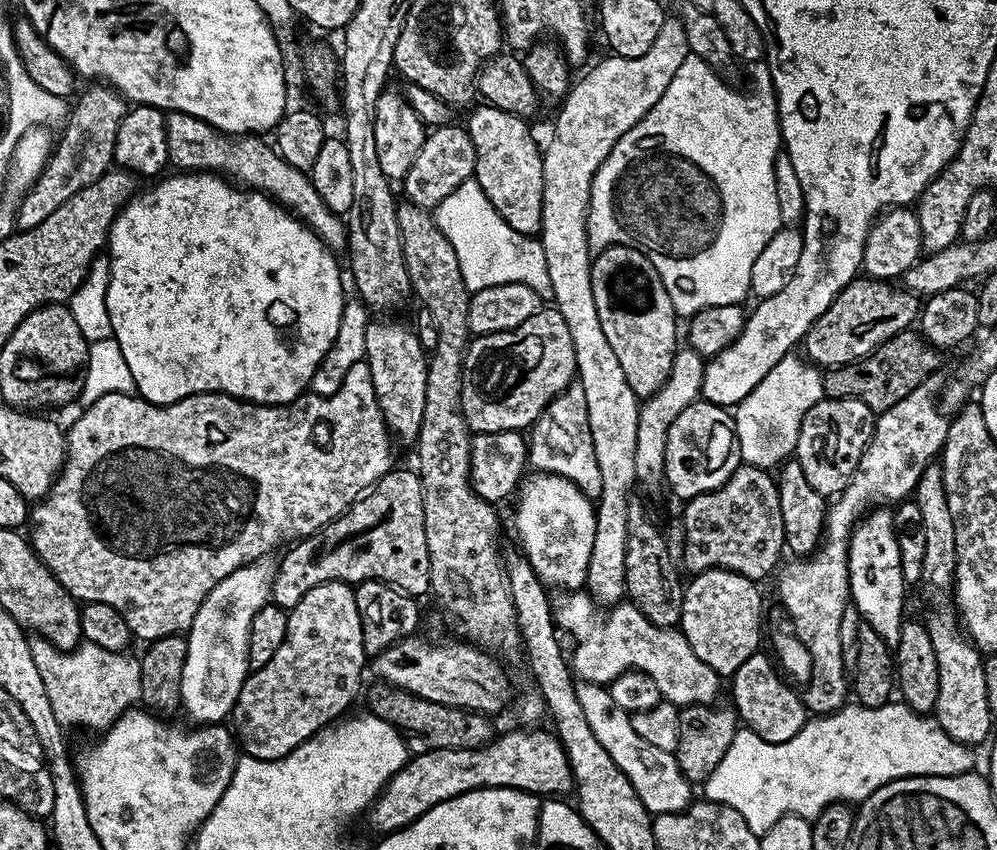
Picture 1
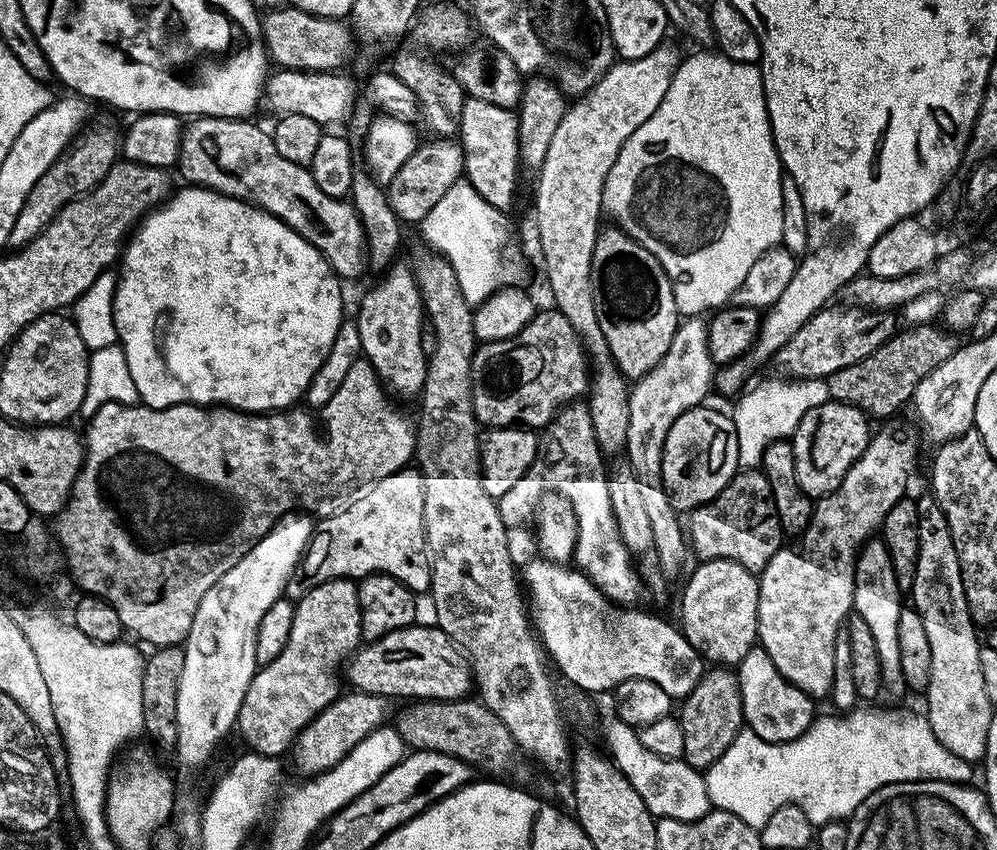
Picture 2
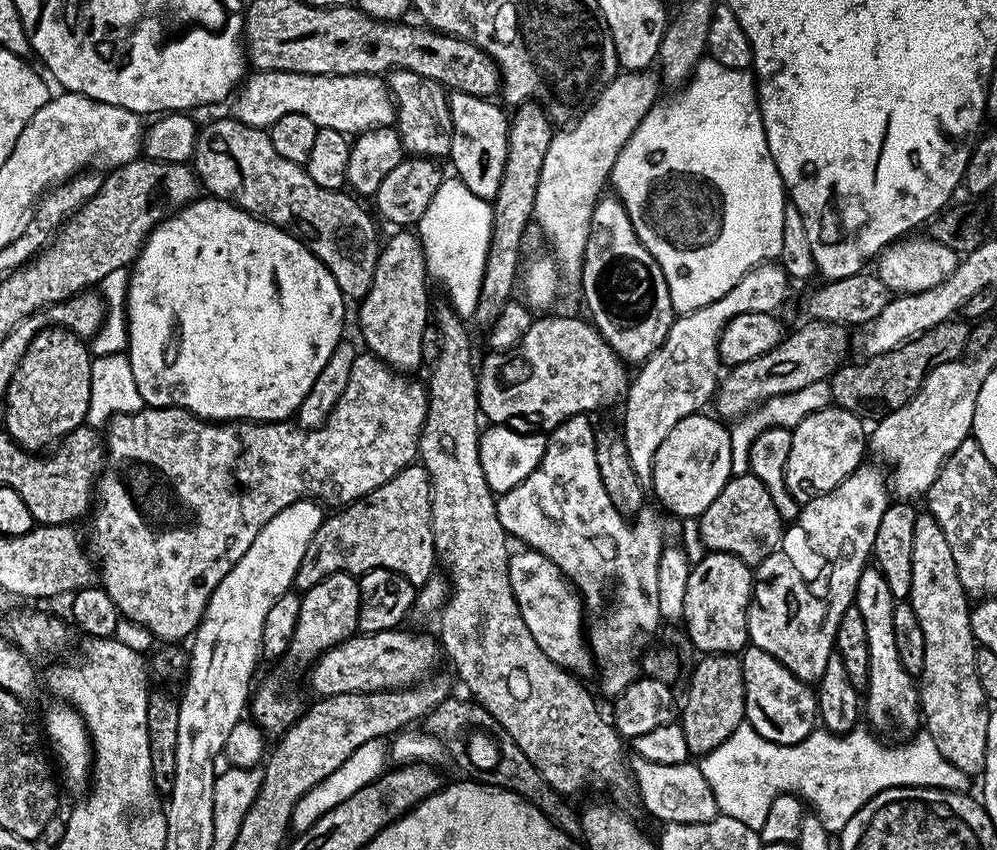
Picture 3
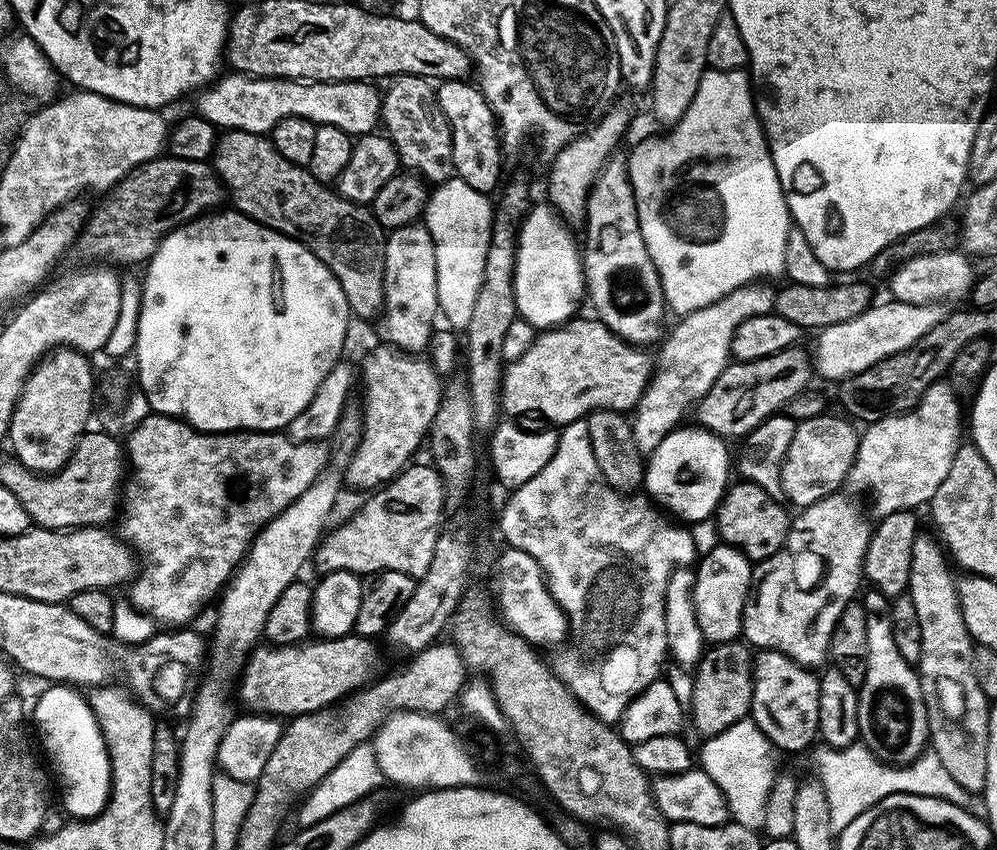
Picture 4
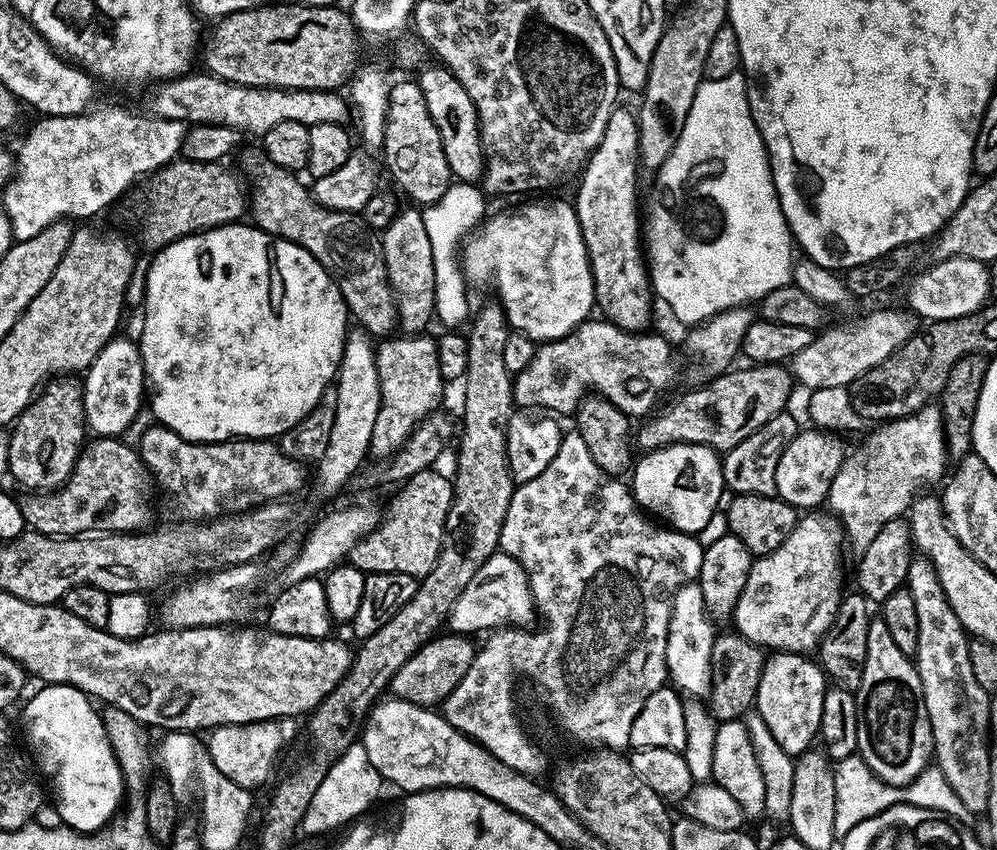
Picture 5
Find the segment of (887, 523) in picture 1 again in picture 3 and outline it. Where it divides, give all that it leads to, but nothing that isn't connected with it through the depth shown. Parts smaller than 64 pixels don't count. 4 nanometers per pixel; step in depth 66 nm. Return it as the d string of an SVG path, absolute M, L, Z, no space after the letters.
M875 566L864 568L858 578L854 607L866 622L866 642L870 646L866 720L869 720L867 723L874 729L875 735L888 742L911 740L922 724L917 681L908 673L906 666L902 666L902 658L898 658L898 646L894 643L894 610L897 603L880 569Z

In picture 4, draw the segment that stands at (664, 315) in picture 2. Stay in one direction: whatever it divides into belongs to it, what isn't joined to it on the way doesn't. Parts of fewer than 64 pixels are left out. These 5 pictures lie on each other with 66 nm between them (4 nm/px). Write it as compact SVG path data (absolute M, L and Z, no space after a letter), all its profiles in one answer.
M613 155L607 160L598 174L595 184L588 194L588 205L584 208L584 240L582 236L582 263L584 266L584 286L587 303L592 303L595 319L625 340L627 344L637 346L655 345L661 339L660 327L664 324L664 291L654 262L646 250L642 230L638 226L638 210L634 202L632 187L628 181L628 162L623 155Z

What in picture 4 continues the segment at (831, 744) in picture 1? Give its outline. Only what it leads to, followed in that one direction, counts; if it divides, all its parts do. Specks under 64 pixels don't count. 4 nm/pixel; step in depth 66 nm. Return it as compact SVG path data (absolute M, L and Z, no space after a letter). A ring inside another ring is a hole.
M745 718L734 722L734 726L730 726L726 730L722 730L722 734L717 736L709 736L703 741L704 744L698 748L698 764L699 767L709 776L718 786L718 790L722 790L722 794L728 803L728 815L733 821L753 830L763 829L764 826L764 807L766 806L766 798L772 789L772 783L776 781L778 775L778 767L776 768L776 760L772 743L762 734L759 728L751 718ZM859 742L842 749L820 746L812 756L812 764L816 767L815 779L820 781L822 790L826 790L826 802L830 802L830 830L834 834L846 830L846 826L850 826L858 814L870 810L870 806L882 798L890 798L890 794L901 792L940 798L963 808L968 808L971 800L974 800L973 793L962 790L962 786L954 782L946 766L942 766L942 758L931 750L923 752L913 764L897 766L883 764Z

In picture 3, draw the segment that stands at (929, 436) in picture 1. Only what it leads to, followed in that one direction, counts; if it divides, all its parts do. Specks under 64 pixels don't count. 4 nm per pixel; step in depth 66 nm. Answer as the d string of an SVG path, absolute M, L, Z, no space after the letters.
M861 466L857 468L855 472L849 474L841 484L834 486L834 490L830 490L826 494L822 494L818 498L814 498L810 502L806 502L802 505L798 518L791 521L791 523L785 527L784 534L780 538L780 547L777 548L776 551L771 552L761 564L755 565L754 583L752 585L752 601L748 607L748 638L751 647L761 648L770 654L774 654L774 658L778 658L778 662L782 662L782 666L786 666L786 670L790 670L799 680L805 682L818 682L822 678L826 666L830 662L830 658L834 655L838 622L842 622L842 614L846 614L846 610L853 607L856 598L858 578L862 574L862 570L869 567L874 534L878 534L878 525L882 523L882 514L886 514L889 503L889 477L885 475L885 473L883 476L883 474L876 468Z

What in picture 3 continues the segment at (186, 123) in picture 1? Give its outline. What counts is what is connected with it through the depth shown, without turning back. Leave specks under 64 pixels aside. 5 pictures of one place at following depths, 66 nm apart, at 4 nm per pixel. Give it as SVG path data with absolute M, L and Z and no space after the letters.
M235 118L227 119L212 120L205 128L203 125L199 129L194 171L203 187L207 191L209 188L212 191L209 193L215 199L225 200L227 204L251 212L253 216L259 216L261 220L283 228L297 240L303 240L310 251L328 267L345 297L352 299L353 296L353 301L356 302L363 300L374 282L374 270L378 266L378 258L382 251L382 236L376 233L376 224L372 221L373 213L368 213L360 205L363 203L347 191L318 186L318 182L310 178L305 165L290 162L290 158L282 158L282 154L274 150L272 137L265 129L246 126Z

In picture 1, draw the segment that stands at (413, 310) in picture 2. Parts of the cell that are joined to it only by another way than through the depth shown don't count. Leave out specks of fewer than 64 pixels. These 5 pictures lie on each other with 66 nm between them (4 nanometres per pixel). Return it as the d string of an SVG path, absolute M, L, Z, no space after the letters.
M372 318L366 326L366 359L370 366L370 378L378 398L378 406L384 415L389 433L397 441L415 441L422 426L422 414L426 410L426 378L428 356L415 331L392 318Z

